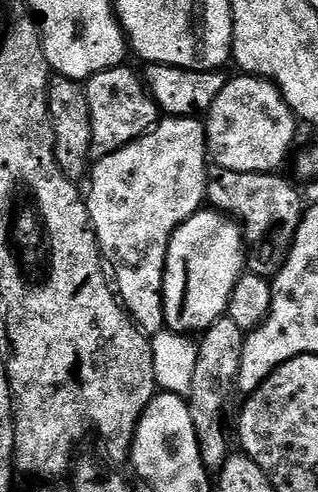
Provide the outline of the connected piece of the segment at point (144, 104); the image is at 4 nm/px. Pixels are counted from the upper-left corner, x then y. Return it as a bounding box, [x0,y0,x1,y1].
[84,64,162,159]

